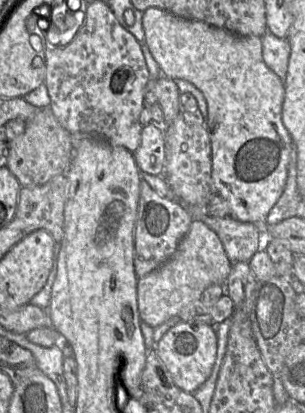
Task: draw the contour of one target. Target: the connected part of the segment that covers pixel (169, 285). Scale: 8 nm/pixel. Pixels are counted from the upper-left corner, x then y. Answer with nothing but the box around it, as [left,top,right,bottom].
[137,219,231,328]

